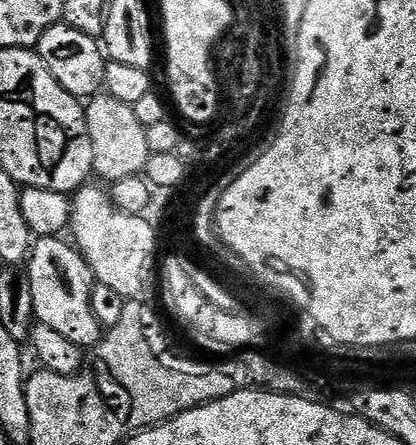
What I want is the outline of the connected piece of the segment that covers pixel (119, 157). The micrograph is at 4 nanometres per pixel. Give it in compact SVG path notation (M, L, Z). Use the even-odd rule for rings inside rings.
M107 92L98 93L88 99L85 106L85 119L91 136L93 149L93 174L106 178L109 184L128 178L144 175L150 153L147 148L146 126L139 124L133 107L115 100Z

